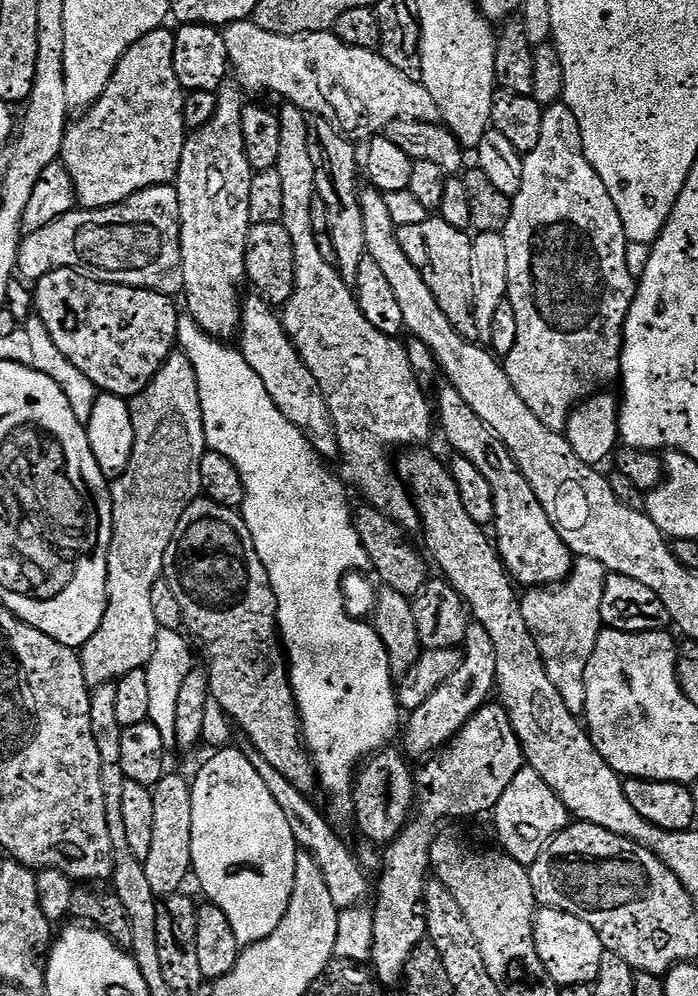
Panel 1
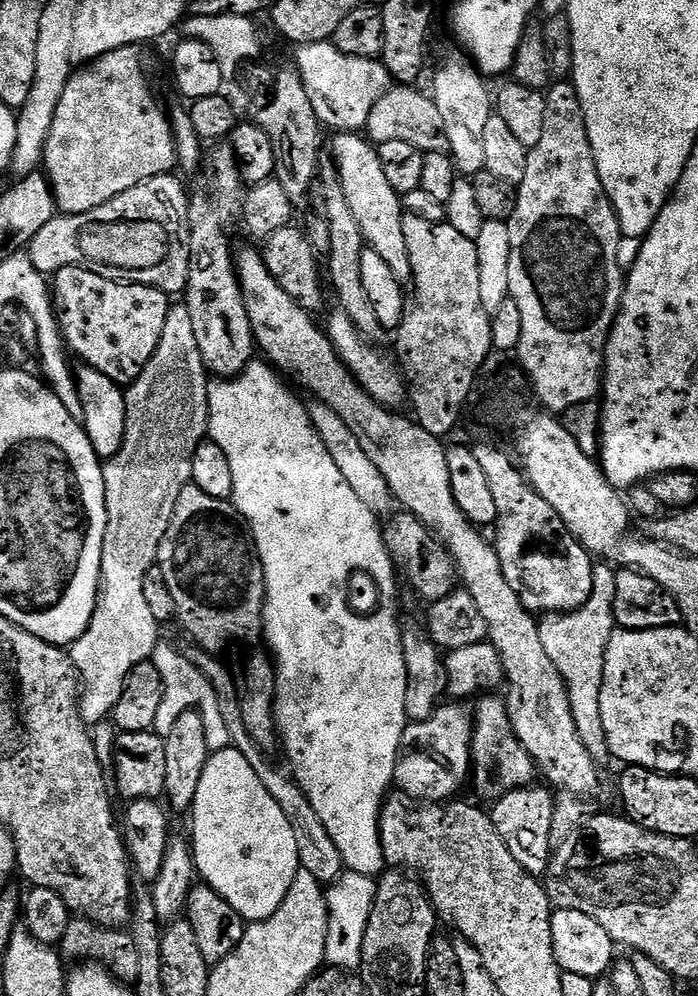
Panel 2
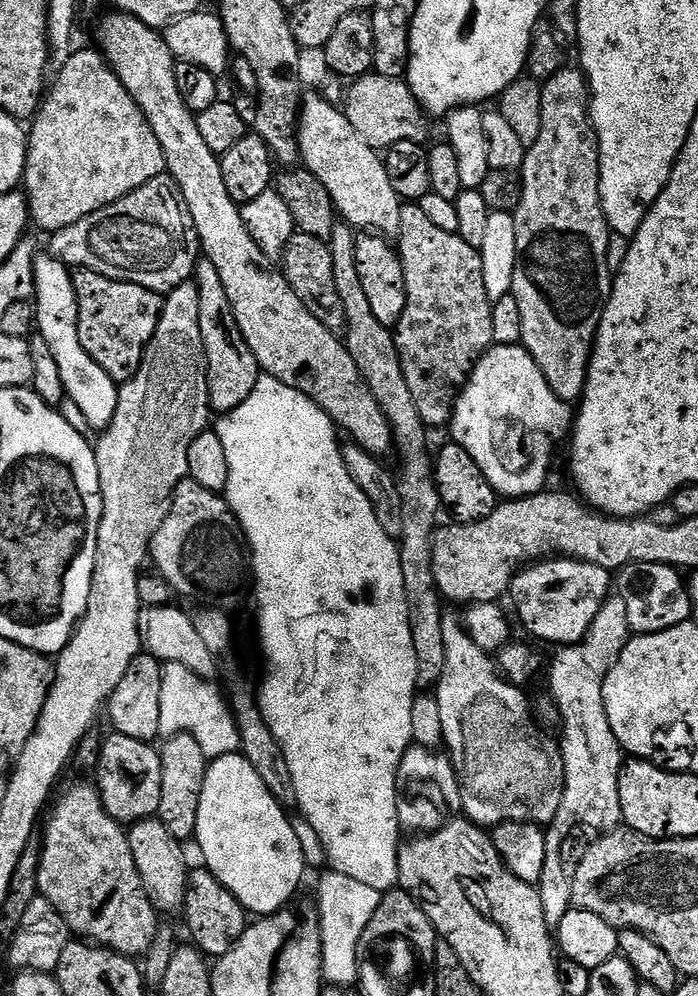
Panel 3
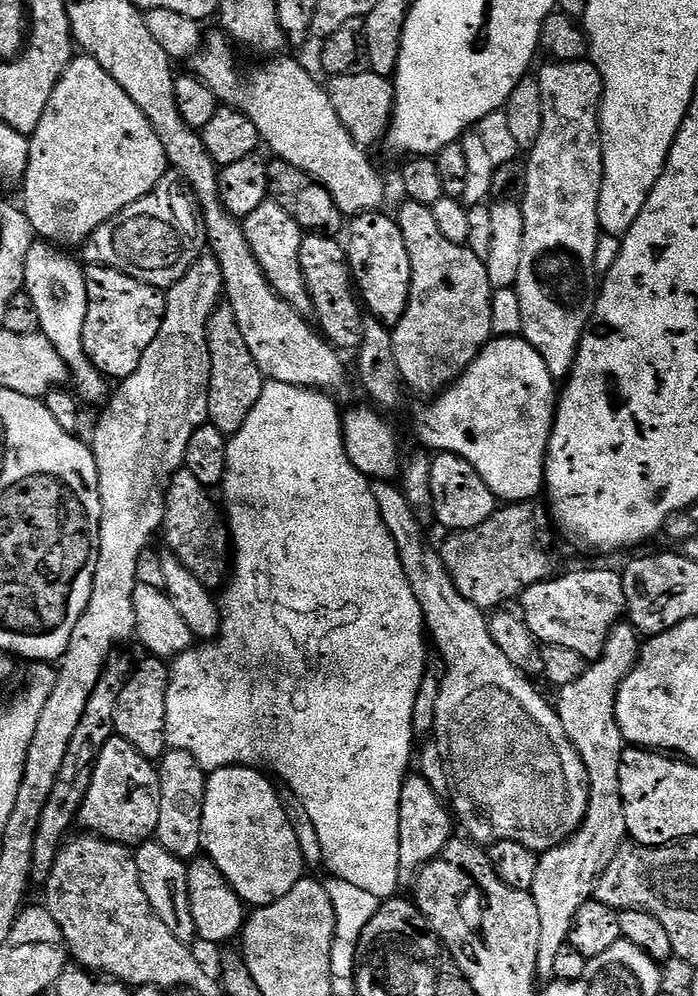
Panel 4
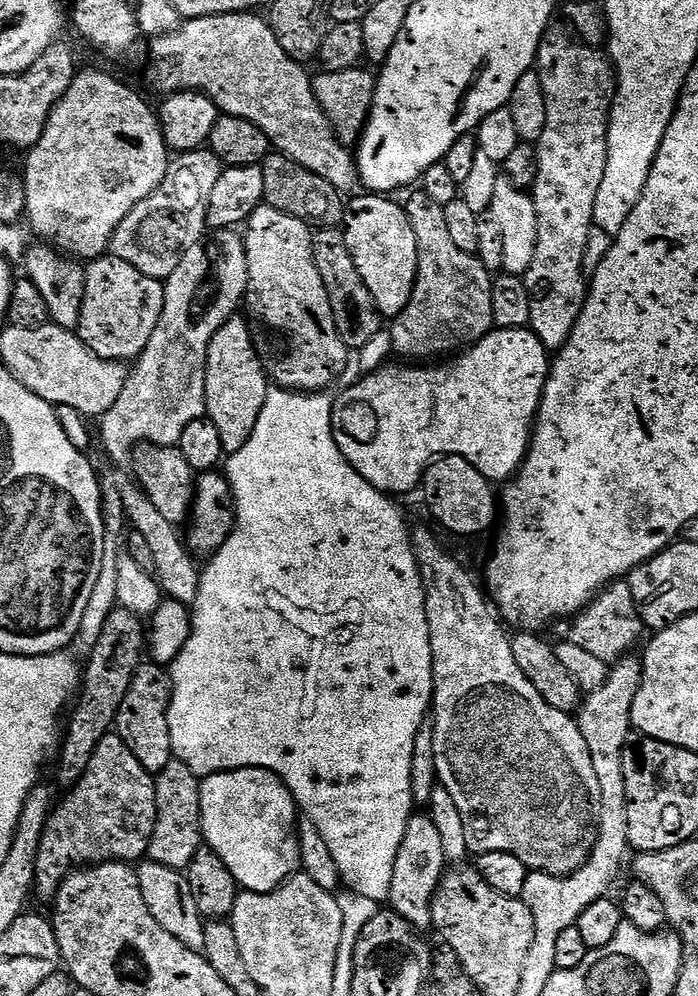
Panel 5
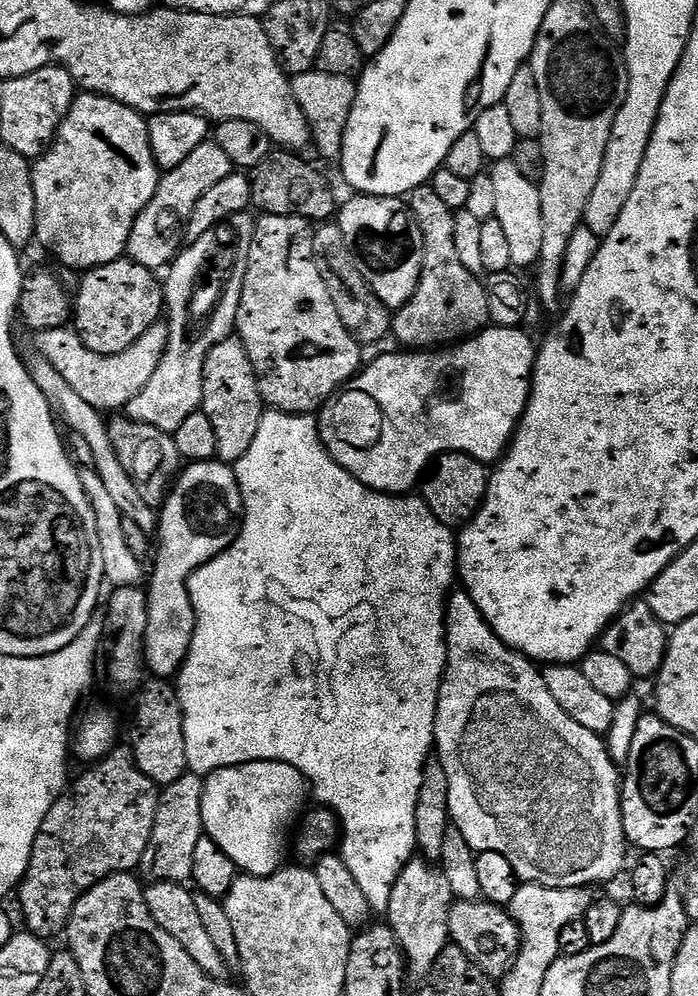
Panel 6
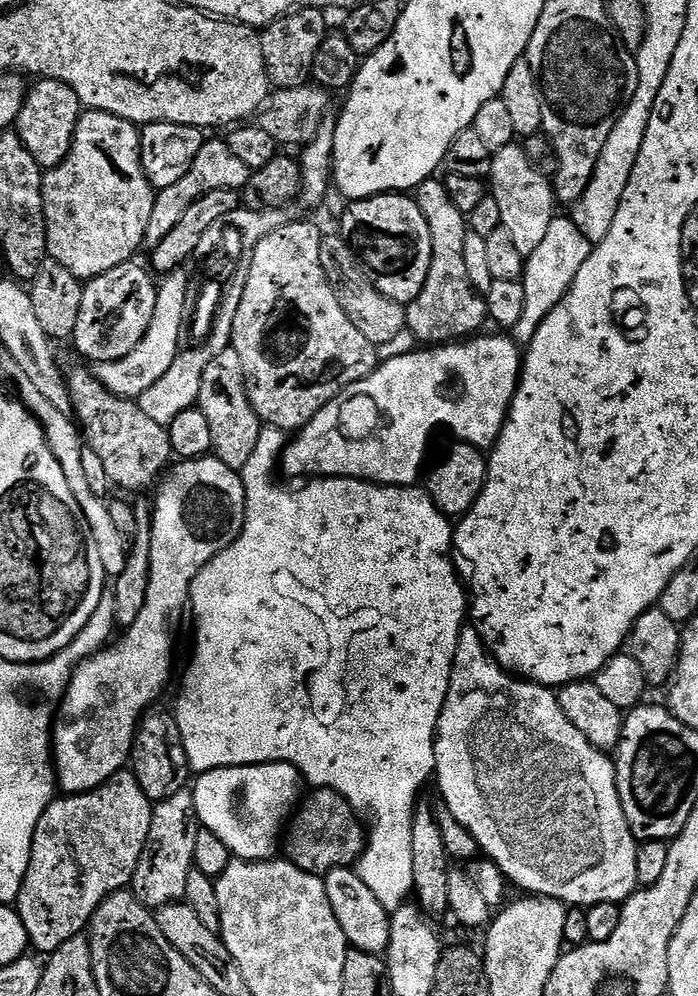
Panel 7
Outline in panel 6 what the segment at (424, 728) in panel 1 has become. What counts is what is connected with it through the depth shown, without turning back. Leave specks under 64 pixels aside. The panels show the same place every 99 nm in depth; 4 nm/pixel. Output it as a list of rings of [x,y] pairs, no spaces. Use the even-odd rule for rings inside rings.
[[[413,858],[398,874],[398,882],[394,882],[394,891],[390,893],[390,906],[386,913],[386,923],[394,930],[398,942],[404,951],[406,972],[409,977],[423,978],[430,974],[434,962],[438,962],[438,954],[450,943],[448,927],[450,926],[450,910],[454,897],[450,890],[450,882],[446,882],[446,874],[435,863],[423,858]]]

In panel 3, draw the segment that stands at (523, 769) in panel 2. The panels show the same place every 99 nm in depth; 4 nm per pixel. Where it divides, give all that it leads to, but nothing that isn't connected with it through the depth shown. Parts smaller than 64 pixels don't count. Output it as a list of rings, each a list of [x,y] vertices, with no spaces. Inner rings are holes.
[[[452,614],[442,622],[442,638],[446,642],[446,666],[442,678],[435,685],[434,695],[438,710],[442,710],[443,747],[456,771],[462,794],[463,815],[485,830],[508,820],[525,820],[528,824],[548,826],[556,820],[564,797],[564,753],[554,739],[551,740],[530,711],[530,700],[523,696],[517,685],[498,674],[493,657],[481,648],[464,631],[463,623]]]

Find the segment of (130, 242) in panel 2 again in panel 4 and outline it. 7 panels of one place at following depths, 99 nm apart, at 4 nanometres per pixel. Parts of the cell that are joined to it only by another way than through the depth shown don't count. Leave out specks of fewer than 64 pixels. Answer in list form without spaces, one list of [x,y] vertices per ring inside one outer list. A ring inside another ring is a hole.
[[[169,170],[154,186],[150,194],[146,194],[138,202],[126,206],[114,218],[110,218],[82,245],[82,257],[85,265],[105,264],[107,268],[116,268],[125,272],[127,276],[134,276],[143,284],[150,284],[154,288],[167,290],[178,283],[190,270],[192,263],[202,254],[206,240],[202,235],[202,217],[190,195],[190,189],[179,172]]]

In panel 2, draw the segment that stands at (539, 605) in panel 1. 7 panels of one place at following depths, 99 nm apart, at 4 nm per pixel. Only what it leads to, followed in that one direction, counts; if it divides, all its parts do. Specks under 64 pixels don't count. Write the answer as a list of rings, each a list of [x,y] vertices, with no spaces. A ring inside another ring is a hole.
[[[600,562],[594,567],[594,590],[590,598],[580,608],[563,614],[548,614],[539,621],[542,634],[542,647],[545,648],[550,662],[564,679],[568,688],[570,706],[578,734],[597,762],[609,759],[608,743],[602,730],[602,710],[600,709],[600,691],[604,677],[604,659],[606,646],[618,625],[614,614],[614,586],[617,569],[611,563]]]

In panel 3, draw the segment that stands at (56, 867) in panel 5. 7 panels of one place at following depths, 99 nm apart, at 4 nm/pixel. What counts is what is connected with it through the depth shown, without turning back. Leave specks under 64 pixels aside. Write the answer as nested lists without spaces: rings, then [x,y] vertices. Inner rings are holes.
[[[113,731],[112,736],[104,736],[100,746],[100,762],[95,769],[95,779],[98,781],[100,797],[106,806],[106,810],[110,814],[110,818],[114,818],[125,826],[137,824],[140,820],[153,819],[160,811],[160,803],[162,802],[162,762],[160,761],[160,753],[147,740],[139,740],[138,738],[126,738],[126,734]]]

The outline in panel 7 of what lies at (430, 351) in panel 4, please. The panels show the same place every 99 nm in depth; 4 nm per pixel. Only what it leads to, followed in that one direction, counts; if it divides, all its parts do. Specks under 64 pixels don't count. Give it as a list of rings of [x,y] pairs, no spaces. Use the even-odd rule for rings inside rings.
[[[443,179],[424,180],[414,189],[416,205],[426,214],[432,239],[430,274],[426,274],[426,286],[422,294],[407,305],[407,331],[413,332],[417,341],[428,346],[439,346],[449,342],[460,342],[472,338],[481,331],[488,320],[488,303],[470,282],[466,270],[466,238],[470,231],[469,217],[454,204]]]

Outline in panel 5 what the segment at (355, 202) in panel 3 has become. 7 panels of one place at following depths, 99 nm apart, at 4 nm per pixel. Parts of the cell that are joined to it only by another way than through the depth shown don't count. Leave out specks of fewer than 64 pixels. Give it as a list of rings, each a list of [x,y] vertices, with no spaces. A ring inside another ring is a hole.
[[[251,11],[188,18],[170,34],[155,37],[151,44],[148,76],[160,94],[206,94],[223,115],[254,122],[268,135],[277,153],[306,166],[306,170],[314,170],[342,194],[357,187],[355,155],[336,137],[312,89],[309,69],[282,50],[263,15]]]

